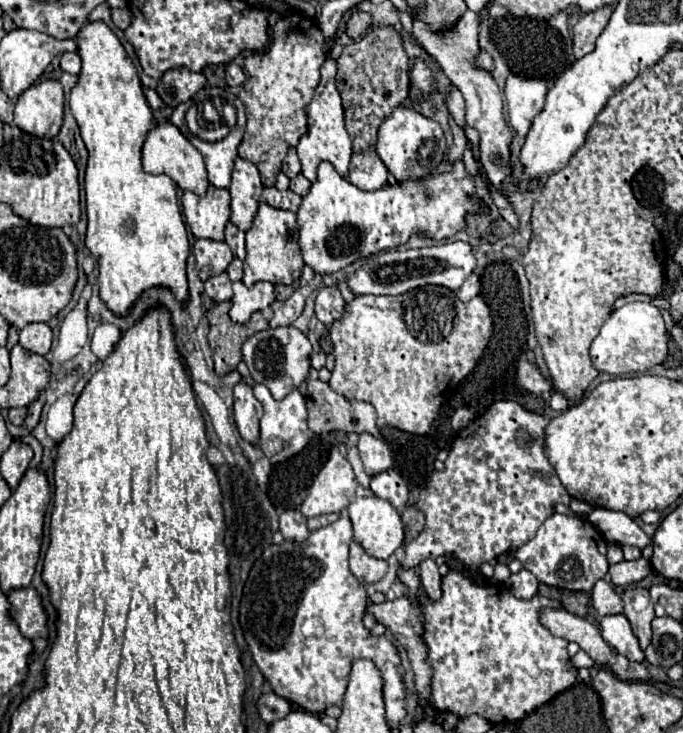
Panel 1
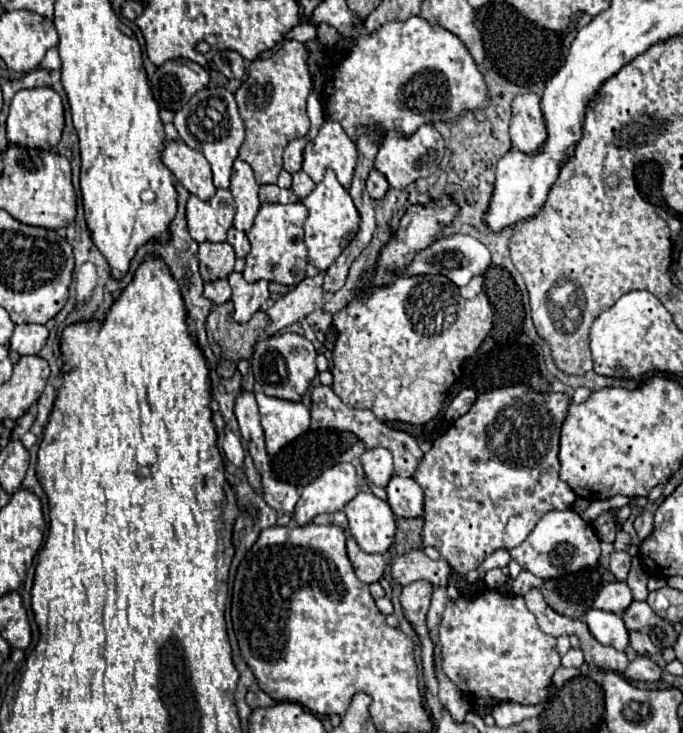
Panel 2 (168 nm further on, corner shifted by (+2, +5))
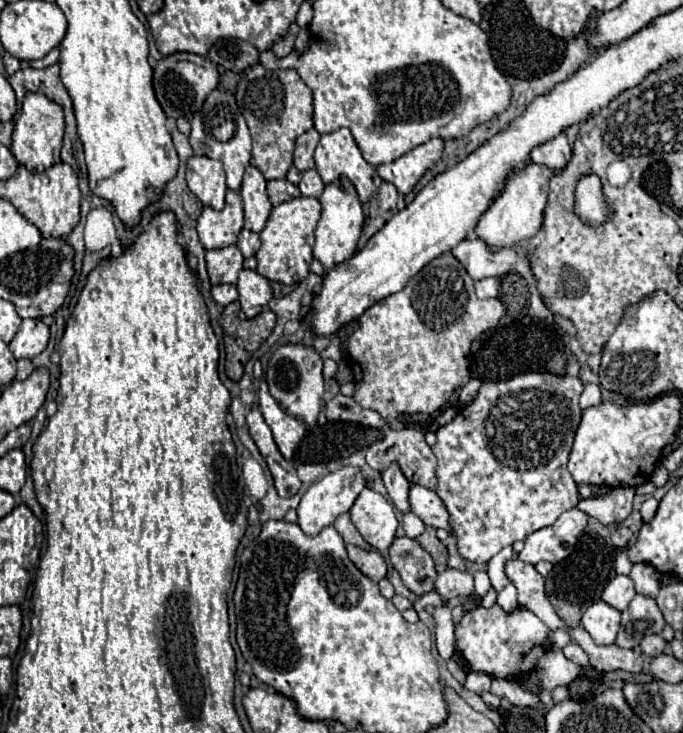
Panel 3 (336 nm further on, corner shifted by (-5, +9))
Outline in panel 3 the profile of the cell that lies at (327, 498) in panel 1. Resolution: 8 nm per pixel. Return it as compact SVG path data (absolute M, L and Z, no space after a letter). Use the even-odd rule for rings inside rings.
M343 467L335 473L327 473L325 477L321 477L319 481L315 481L307 491L305 495L301 497L301 503L297 507L297 517L299 517L299 527L307 533L307 535L317 535L323 527L327 525L333 525L333 521L347 513L351 509L351 505L355 503L357 495L365 489L365 479L361 475L361 471L357 467Z

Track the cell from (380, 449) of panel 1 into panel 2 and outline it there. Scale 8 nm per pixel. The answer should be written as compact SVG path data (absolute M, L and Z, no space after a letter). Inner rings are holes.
M374 447L374 449L366 449L362 455L360 455L360 463L364 467L364 473L366 477L378 485L378 487L384 487L384 483L388 483L388 479L392 477L394 473L394 467L392 467L392 455L386 447Z

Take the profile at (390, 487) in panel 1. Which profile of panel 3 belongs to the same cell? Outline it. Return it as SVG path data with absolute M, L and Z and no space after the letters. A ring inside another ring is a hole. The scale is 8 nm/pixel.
M411 485L409 491L409 501L411 501L411 511L429 527L443 527L451 537L451 525L449 525L449 513L445 503L439 499L437 493L427 491L425 487L419 485Z

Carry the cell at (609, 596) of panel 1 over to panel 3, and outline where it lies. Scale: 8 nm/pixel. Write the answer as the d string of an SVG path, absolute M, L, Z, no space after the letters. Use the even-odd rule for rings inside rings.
M617 575L615 579L611 579L601 595L601 599L611 607L615 607L617 611L625 611L633 597L635 597L635 587L631 579L625 575Z

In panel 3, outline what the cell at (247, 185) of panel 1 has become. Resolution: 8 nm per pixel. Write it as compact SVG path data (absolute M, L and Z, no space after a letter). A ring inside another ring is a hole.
M249 165L243 177L243 185L241 185L241 199L245 207L245 227L255 233L261 233L273 209L265 191L265 183L267 181L263 173L257 167Z

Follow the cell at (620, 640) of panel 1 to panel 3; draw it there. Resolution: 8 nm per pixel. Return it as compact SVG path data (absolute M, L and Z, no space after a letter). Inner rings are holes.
M597 601L585 609L581 627L593 637L597 645L611 645L619 633L619 615L621 613L605 601Z

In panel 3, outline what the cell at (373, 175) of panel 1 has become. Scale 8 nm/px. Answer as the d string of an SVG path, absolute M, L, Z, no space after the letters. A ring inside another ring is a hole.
M381 183L377 195L379 195L377 199L379 199L379 209L381 211L395 209L395 205L397 205L397 191L395 191L395 187L391 187L391 183Z

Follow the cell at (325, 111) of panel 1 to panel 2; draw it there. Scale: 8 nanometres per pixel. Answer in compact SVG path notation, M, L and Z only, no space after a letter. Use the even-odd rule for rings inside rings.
M330 117L324 119L318 135L304 147L302 171L314 183L320 183L326 169L332 169L338 181L348 189L352 173L356 167L356 147L352 139L344 133L340 123Z

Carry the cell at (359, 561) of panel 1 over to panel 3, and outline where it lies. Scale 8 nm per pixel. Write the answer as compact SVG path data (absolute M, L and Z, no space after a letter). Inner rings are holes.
M347 545L347 555L355 563L355 567L373 581L381 581L387 575L387 565L379 551L363 551L359 547Z

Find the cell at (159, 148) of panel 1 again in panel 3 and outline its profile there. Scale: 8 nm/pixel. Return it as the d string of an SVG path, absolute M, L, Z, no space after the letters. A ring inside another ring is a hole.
M191 157L187 161L187 183L191 193L211 209L221 209L225 205L225 171L223 165L207 157Z

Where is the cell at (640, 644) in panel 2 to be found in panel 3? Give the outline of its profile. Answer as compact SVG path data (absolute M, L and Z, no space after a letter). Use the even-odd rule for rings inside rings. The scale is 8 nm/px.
M645 635L641 641L641 651L643 651L645 655L649 655L649 657L657 657L657 655L663 653L665 645L667 645L667 643L665 643L660 635Z

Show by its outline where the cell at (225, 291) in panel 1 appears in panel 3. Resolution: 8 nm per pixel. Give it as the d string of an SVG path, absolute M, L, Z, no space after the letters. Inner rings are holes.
M215 285L211 289L211 295L219 305L225 307L225 305L229 305L237 299L237 287L233 287L233 285Z

